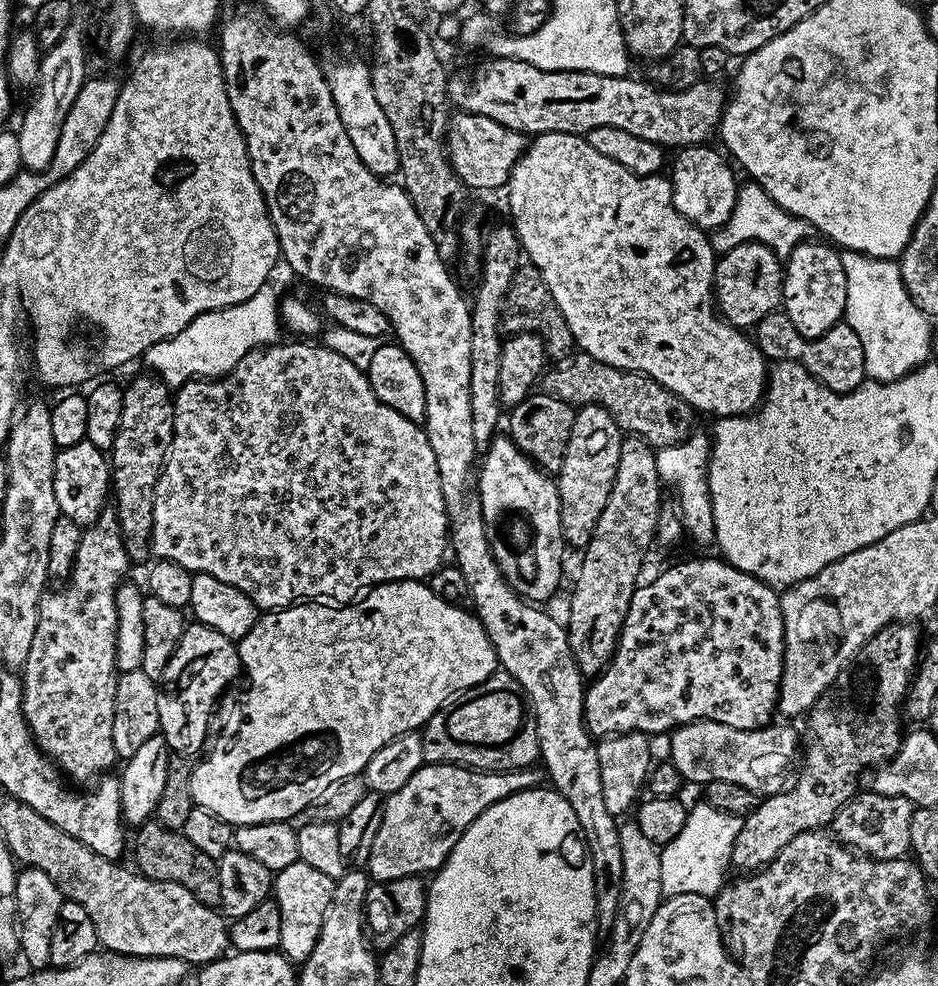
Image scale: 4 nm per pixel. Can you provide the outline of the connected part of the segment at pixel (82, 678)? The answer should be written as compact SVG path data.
M106 506L96 521L87 525L81 531L81 540L77 542L76 560L73 562L72 573L66 579L57 592L52 590L45 591L40 598L40 609L38 610L38 626L34 626L34 642L30 642L30 654L26 658L22 669L22 710L24 711L24 721L28 723L28 730L31 739L36 741L37 748L44 753L45 756L51 758L58 765L61 773L65 777L73 776L76 780L95 781L101 774L107 773L112 763L117 763L118 757L114 748L113 741L113 721L115 706L115 688L116 679L118 677L118 669L116 666L116 623L118 622L118 614L116 613L116 591L120 585L125 583L130 561L128 559L128 551L124 545L124 539L120 533L120 523L116 517L115 507Z

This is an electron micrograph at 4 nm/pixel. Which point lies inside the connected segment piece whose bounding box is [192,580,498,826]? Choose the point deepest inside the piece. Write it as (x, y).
(328, 686)

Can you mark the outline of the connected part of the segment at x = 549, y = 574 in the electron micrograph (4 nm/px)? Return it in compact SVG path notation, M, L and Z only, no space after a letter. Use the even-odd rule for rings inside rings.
M497 435L495 439L487 445L486 451L488 451L488 457L485 458L484 465L482 465L481 468L479 465L478 468L478 474L480 470L480 497L478 496L478 503L482 510L482 522L486 526L488 545L494 554L494 562L498 566L500 573L504 575L504 581L509 584L516 593L537 606L543 605L545 603L543 600L550 599L551 596L555 594L556 587L560 584L560 559L563 558L564 551L566 551L564 535L560 529L560 499L558 498L556 481L549 473L537 468L527 456L522 455L522 453L517 450L516 445L508 439L507 435Z

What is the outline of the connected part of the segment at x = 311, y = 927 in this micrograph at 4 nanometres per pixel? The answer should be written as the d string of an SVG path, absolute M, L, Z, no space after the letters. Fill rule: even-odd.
M296 860L280 872L275 873L272 881L271 895L281 911L281 940L279 951L293 962L303 962L310 958L314 942L322 930L322 918L330 906L333 881L326 874L306 866L306 862Z

